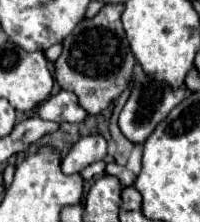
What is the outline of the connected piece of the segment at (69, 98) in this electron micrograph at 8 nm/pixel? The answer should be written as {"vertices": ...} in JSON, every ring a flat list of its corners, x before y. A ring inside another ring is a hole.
{"vertices":[[59,91,57,95,49,97,43,105,39,105,37,115,41,119,49,121,69,121,69,123,81,123,87,117,87,111,79,105,79,99,71,91]]}

